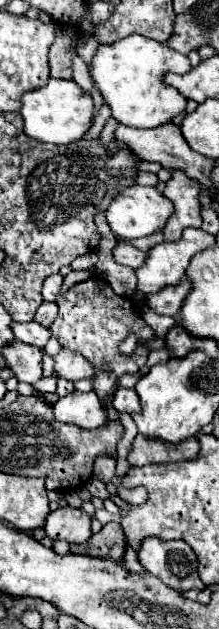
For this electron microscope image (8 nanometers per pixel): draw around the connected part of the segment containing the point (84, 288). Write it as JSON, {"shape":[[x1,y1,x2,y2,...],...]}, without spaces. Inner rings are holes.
{"shape":[[92,277,88,281,76,283,64,297,56,299,58,303,58,317,50,325,50,331,60,339,62,347,76,349,88,361,94,365,96,375,92,379,94,393,98,393,100,401,106,403,110,395,118,389,118,379,126,373,138,373,140,365,146,363,150,347,148,343,156,337,154,329,142,319,138,307,128,299,120,297,112,291,106,279],[134,333,138,339,138,347,132,351,132,355,120,353,120,343]]}

